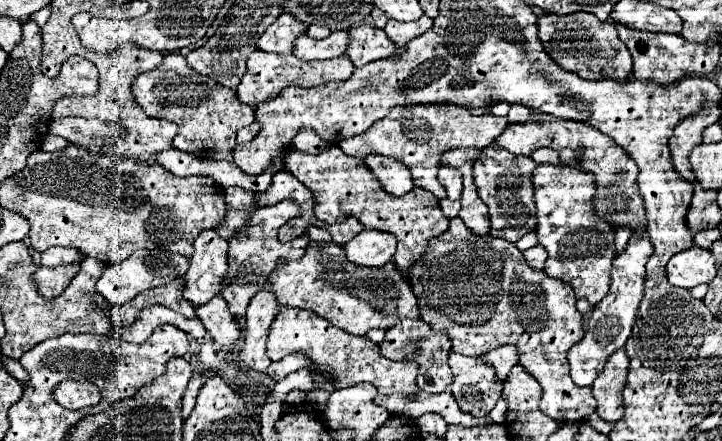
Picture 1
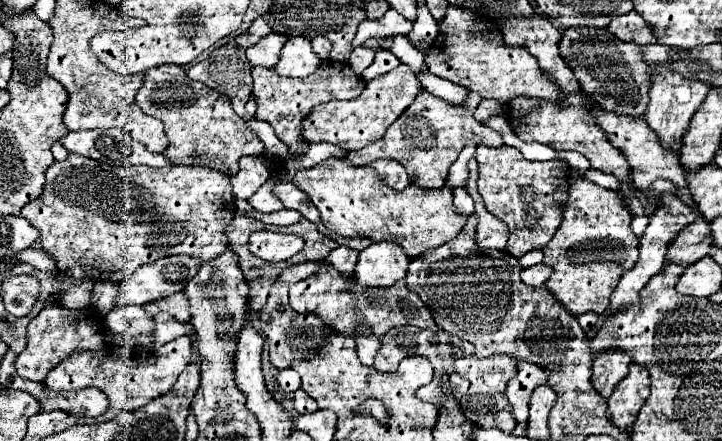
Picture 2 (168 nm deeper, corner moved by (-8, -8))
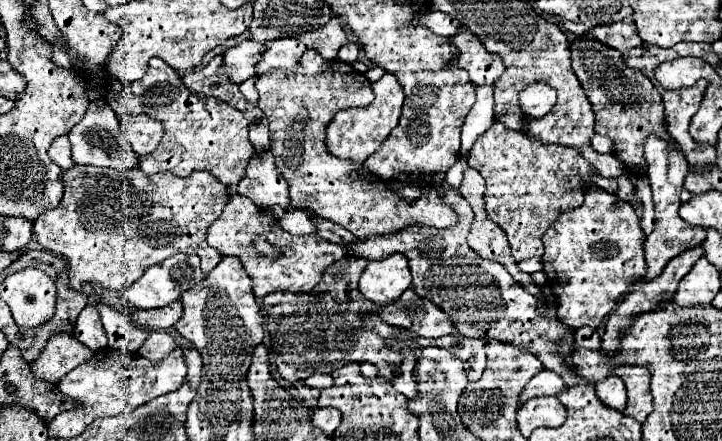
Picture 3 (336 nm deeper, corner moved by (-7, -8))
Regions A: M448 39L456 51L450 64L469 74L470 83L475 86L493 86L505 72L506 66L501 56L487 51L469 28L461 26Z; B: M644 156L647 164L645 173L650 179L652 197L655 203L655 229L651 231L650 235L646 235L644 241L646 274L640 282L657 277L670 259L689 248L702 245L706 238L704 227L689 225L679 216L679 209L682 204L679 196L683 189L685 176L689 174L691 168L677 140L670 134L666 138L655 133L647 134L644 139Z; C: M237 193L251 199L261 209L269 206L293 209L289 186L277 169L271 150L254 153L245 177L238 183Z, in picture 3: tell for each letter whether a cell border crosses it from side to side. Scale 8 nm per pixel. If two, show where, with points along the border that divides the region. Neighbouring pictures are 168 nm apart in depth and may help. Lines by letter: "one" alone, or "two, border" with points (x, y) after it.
A: one
B: one
C: one

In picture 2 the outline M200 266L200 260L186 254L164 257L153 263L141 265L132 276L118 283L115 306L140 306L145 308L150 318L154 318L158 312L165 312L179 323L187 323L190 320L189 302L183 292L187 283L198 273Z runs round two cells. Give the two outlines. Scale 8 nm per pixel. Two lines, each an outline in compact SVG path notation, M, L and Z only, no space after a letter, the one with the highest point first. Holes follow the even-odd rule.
M186 254L164 257L153 261L153 263L141 265L132 276L124 278L121 283L118 283L118 296L115 300L115 306L145 307L150 302L165 299L174 293L184 292L187 283L198 273L200 266L200 260Z
M183 292L174 293L170 297L165 297L165 299L150 302L144 308L150 318L154 318L158 312L165 312L179 323L187 323L190 320L189 302Z

